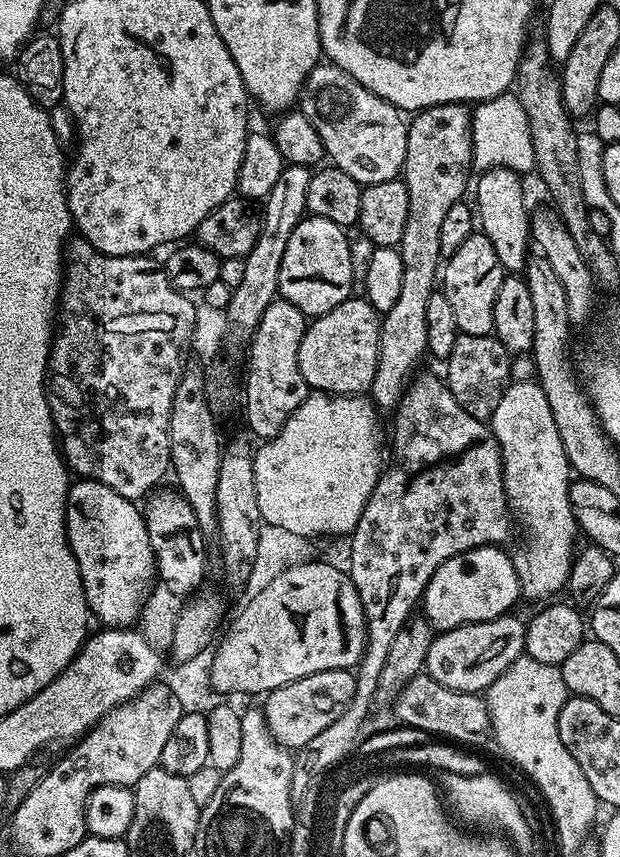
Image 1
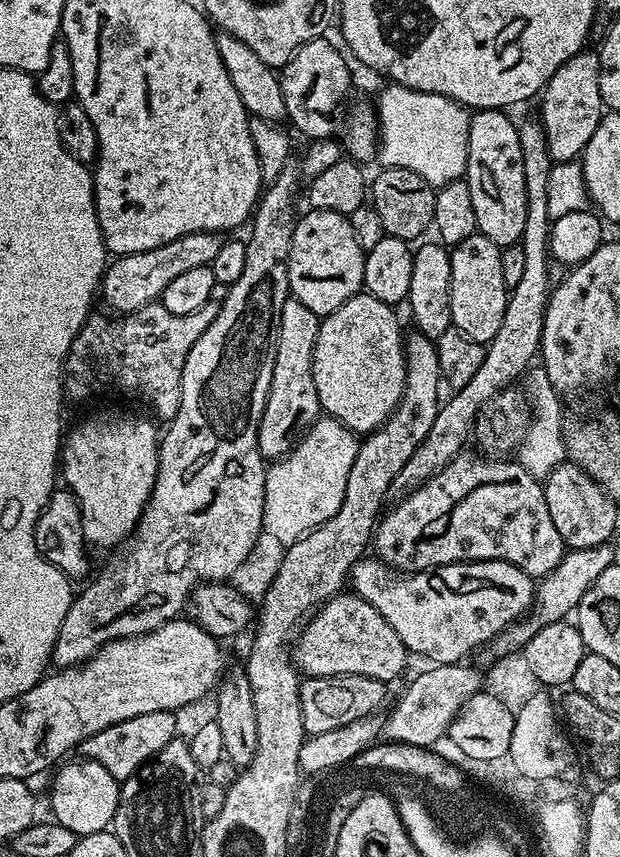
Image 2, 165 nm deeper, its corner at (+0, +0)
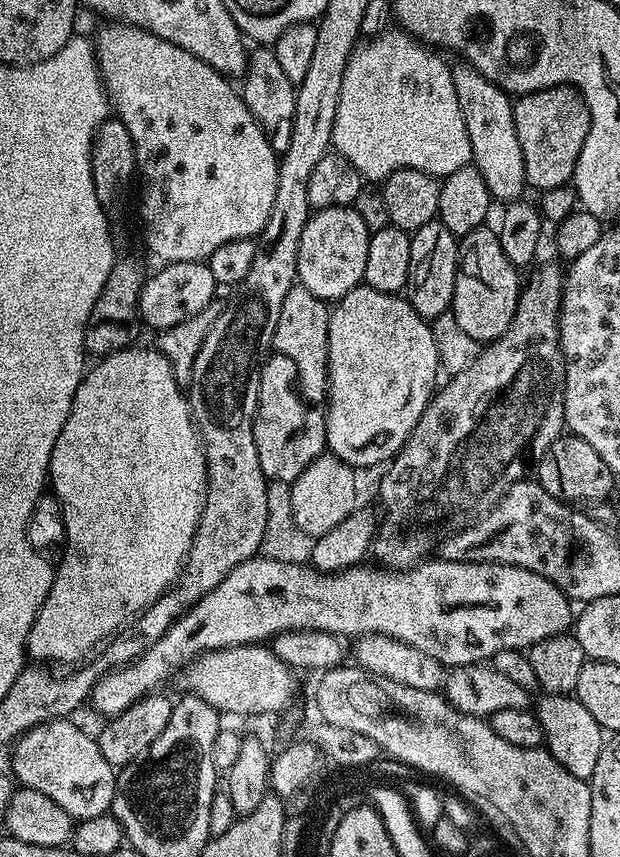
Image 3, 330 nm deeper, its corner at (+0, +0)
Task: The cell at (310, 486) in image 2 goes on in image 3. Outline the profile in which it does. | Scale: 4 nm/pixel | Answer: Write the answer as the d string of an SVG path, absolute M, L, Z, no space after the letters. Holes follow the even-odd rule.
M334 455L320 456L298 478L293 480L291 505L293 507L293 522L301 531L312 537L320 537L334 526L342 522L351 512L358 507L356 501L356 476L352 465L344 460L339 460Z

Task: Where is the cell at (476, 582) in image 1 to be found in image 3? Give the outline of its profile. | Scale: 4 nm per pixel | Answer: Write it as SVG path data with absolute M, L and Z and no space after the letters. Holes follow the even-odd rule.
M263 554L253 556L234 566L234 570L230 570L230 574L226 574L226 578L222 578L222 582L210 590L210 594L184 611L170 626L170 630L166 630L166 634L162 634L162 638L158 638L158 642L146 650L146 654L124 668L111 669L101 676L92 691L90 708L101 712L104 718L117 716L142 697L155 693L159 684L166 683L176 671L177 675L203 652L268 642L286 631L316 629L330 632L339 638L382 634L422 650L445 666L488 662L499 652L527 650L546 638L569 631L573 605L564 592L546 578L513 564L432 558L403 570L383 566L364 567L321 572L308 564L283 564Z

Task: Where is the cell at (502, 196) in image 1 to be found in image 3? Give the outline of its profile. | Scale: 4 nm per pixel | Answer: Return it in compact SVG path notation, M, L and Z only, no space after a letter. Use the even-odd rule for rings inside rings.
M460 58L451 65L454 78L454 94L458 94L458 106L466 122L466 134L470 134L472 163L486 178L493 201L516 202L526 189L522 146L518 146L518 134L514 130L514 100L503 88L486 78L473 64Z

